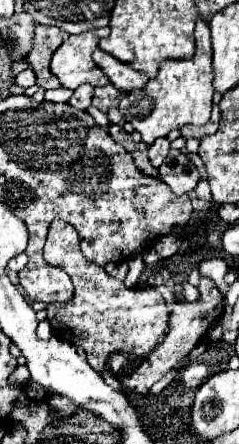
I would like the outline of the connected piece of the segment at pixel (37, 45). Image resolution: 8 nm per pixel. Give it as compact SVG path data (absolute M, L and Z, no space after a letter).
M36 23L36 31L34 31L34 43L32 43L32 51L28 53L28 61L32 71L38 77L38 87L42 89L56 89L60 87L60 81L54 79L54 75L48 69L48 63L52 59L52 53L68 39L70 35L58 27L48 27L48 25L40 25Z

